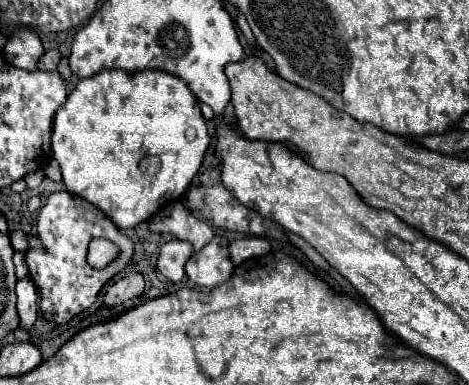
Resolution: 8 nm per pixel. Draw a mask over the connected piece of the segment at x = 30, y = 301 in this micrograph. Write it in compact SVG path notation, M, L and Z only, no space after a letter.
M23 277L17 281L17 309L23 329L31 329L37 315L37 289L31 277Z

